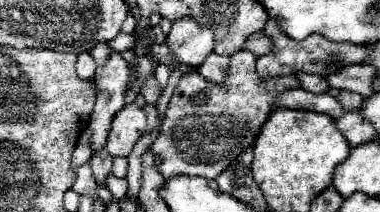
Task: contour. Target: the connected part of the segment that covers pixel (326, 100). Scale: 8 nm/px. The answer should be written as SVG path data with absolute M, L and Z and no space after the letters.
M287 90L277 98L277 106L283 108L301 108L301 110L309 110L309 112L323 112L327 116L341 118L341 114L345 114L341 102L329 94L313 94L307 90Z

